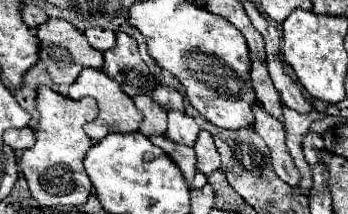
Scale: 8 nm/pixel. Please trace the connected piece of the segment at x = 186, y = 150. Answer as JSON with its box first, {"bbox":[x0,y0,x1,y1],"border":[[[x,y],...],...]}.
{"bbox":[149,136,197,186],"border":[[[153,136],[149,138],[155,146],[159,146],[175,164],[177,168],[181,170],[185,182],[189,186],[193,186],[193,176],[197,172],[195,168],[195,152],[191,146],[181,146],[181,144],[175,144],[175,142],[169,142],[165,136]]]}

